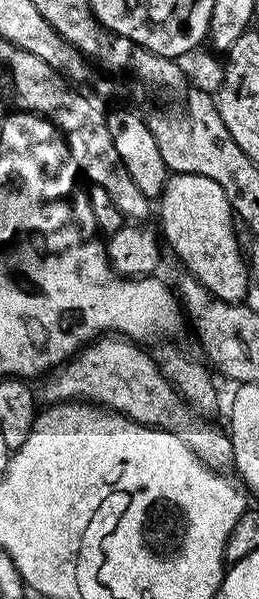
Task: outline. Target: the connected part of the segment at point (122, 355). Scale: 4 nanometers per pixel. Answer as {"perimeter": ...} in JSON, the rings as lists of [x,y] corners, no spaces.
{"perimeter":[[[107,334],[90,341],[65,364],[53,369],[41,381],[40,400],[43,405],[85,402],[111,412],[119,412],[138,424],[148,428],[163,428],[176,434],[204,466],[215,470],[231,467],[234,455],[229,431],[209,424],[209,419],[195,413],[194,409],[175,392],[174,387],[164,378],[155,357],[145,352],[141,343],[128,340],[125,336]]]}

